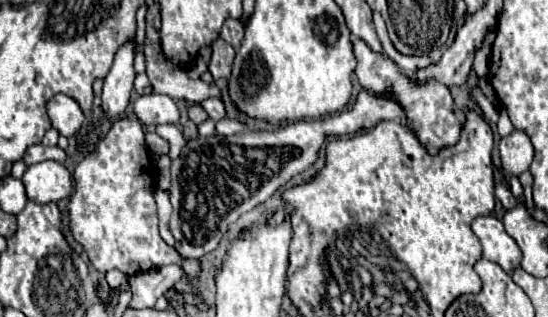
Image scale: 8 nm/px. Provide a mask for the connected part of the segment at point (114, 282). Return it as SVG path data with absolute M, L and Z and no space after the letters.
M113 269L107 273L107 283L113 289L119 289L121 285L127 285L128 276L117 269Z

